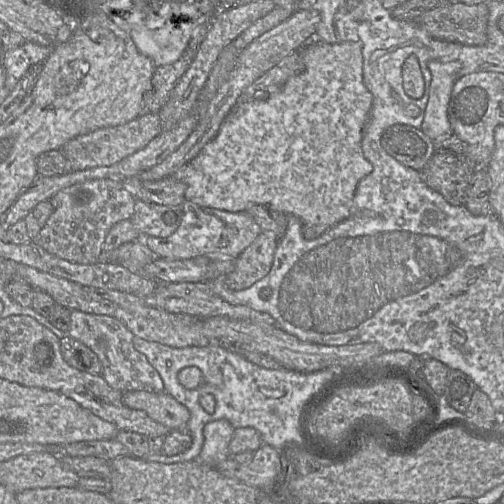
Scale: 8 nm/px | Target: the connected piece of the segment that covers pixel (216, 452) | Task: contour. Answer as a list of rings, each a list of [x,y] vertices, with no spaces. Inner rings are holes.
[[[226,419],[207,423],[203,428],[203,446],[196,460],[215,466],[230,457],[229,443],[235,428]]]

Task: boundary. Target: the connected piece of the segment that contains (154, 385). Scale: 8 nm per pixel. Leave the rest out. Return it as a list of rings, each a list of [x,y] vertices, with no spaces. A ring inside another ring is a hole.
[[[71,310],[70,327],[67,334],[90,348],[102,364],[101,376],[113,390],[120,393],[147,391],[164,393],[163,382],[147,358],[133,347],[134,334],[117,319],[98,314]]]

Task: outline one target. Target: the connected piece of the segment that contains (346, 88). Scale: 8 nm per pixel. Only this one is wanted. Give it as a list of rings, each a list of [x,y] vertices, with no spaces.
[[[315,39],[309,41],[302,48],[304,60],[304,69],[302,72],[290,78],[280,89],[267,97],[245,102],[233,108],[224,119],[216,136],[204,146],[195,158],[185,164],[175,174],[169,176],[186,183],[185,199],[191,200],[201,207],[228,212],[246,211],[251,205],[260,204],[283,212],[286,215],[295,215],[302,222],[302,235],[307,240],[319,237],[337,223],[347,219],[352,212],[353,199],[358,183],[373,170],[372,164],[364,157],[361,146],[363,129],[373,102],[372,94],[366,88],[363,79],[362,47],[363,43],[360,41],[334,44]]]

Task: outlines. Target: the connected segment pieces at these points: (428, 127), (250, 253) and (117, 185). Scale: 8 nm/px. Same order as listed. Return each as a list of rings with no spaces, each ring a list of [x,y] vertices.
[[[428,62],[432,80],[420,130],[432,140],[445,140],[453,134],[448,117],[451,92],[456,82],[457,62]]]
[[[261,232],[237,257],[235,269],[222,279],[231,290],[247,289],[265,277],[273,262],[278,238],[272,232]]]
[[[99,179],[73,185],[51,199],[54,211],[32,241],[50,254],[77,264],[101,261],[105,237],[111,227],[134,214],[136,199],[120,180]]]

